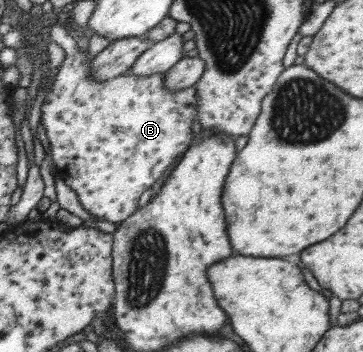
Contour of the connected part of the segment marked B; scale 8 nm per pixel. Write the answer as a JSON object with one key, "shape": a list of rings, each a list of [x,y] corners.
{"shape":[[[61,25],[54,31],[54,41],[65,51],[65,60],[54,79],[41,107],[42,124],[50,143],[57,174],[73,189],[80,204],[90,215],[111,222],[124,221],[138,208],[139,199],[150,189],[170,165],[191,147],[192,121],[196,117],[198,98],[196,87],[170,92],[164,87],[166,73],[136,76],[132,71],[108,80],[95,80],[90,74],[86,51],[78,50],[76,41],[68,36]]]}

